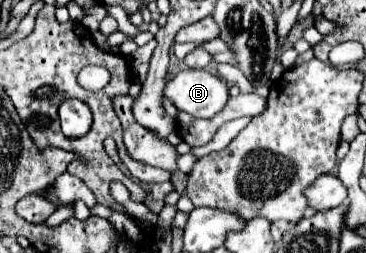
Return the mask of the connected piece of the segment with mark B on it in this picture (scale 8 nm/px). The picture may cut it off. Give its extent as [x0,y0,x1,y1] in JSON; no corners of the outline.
[163,70,229,118]

